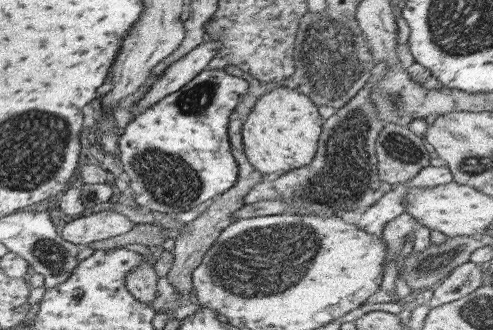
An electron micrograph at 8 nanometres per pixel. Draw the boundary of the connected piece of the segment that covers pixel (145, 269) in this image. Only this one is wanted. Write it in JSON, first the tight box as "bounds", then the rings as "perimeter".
{"bounds":[124,257,157,307],"perimeter":[[[142,257],[142,262],[128,272],[124,283],[128,293],[140,303],[146,303],[150,307],[151,301],[154,299],[157,288],[157,275],[154,272],[154,267],[149,264],[145,257]]]}

